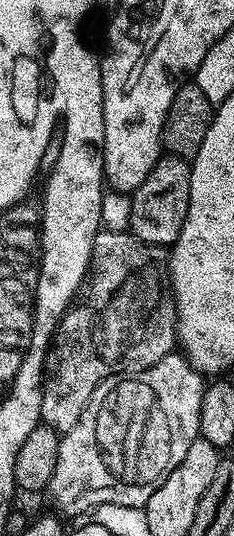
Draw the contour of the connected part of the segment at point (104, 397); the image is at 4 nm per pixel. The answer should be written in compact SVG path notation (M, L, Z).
M171 352L168 356L164 356L164 360L160 360L143 370L132 370L128 374L113 374L111 378L105 378L92 392L90 403L84 408L80 420L76 420L76 428L72 428L67 434L59 437L59 455L56 457L55 471L52 472L48 485L50 498L54 501L55 508L59 510L57 513L59 515L82 513L85 515L100 504L145 507L148 496L152 496L152 492L156 492L156 488L160 488L160 484L164 484L164 480L168 480L168 476L172 476L172 472L178 467L180 460L184 460L188 448L192 448L192 444L200 437L198 429L200 428L200 400L203 389L203 375L199 374L190 365L190 362L178 352Z

